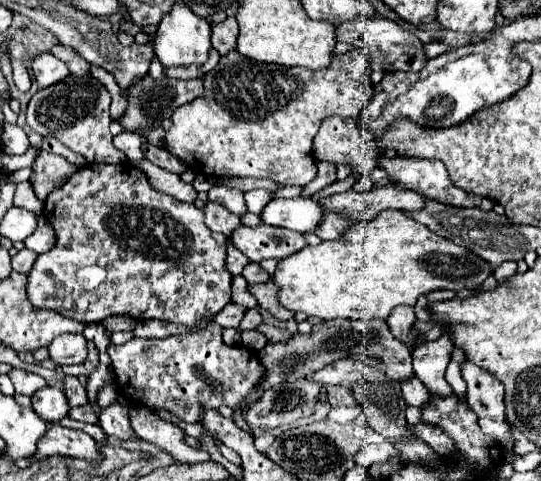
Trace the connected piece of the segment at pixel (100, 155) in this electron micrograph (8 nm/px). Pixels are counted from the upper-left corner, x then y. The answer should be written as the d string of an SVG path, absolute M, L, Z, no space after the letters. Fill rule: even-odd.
M69 76L57 86L49 86L39 90L27 108L27 124L33 132L41 136L53 136L73 152L83 154L91 162L119 164L125 160L125 154L113 146L109 132L109 90L95 78L75 78Z

